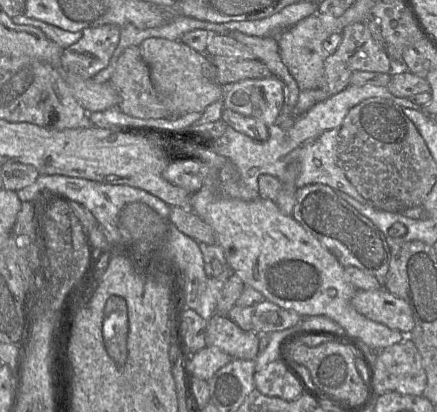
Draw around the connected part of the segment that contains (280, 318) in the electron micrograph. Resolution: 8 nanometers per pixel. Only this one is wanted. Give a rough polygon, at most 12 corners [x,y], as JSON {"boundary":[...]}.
{"boundary":[[267,299],[234,305],[227,316],[258,335],[291,328],[302,318]]}

